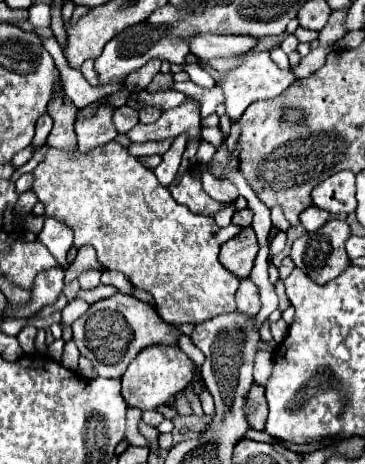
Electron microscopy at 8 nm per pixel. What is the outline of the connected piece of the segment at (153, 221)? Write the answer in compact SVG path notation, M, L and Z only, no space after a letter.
M116 140L94 148L90 154L64 154L64 151L51 147L32 174L32 190L36 192L38 200L46 204L46 216L60 218L74 230L76 248L86 244L94 246L98 262L106 270L120 270L136 288L150 292L164 322L176 326L186 322L200 324L214 316L234 312L234 294L240 286L240 278L218 262L218 252L222 242L236 236L242 228L234 224L228 228L218 228L214 218L192 214L170 196L170 192L154 176L154 170L144 168Z

